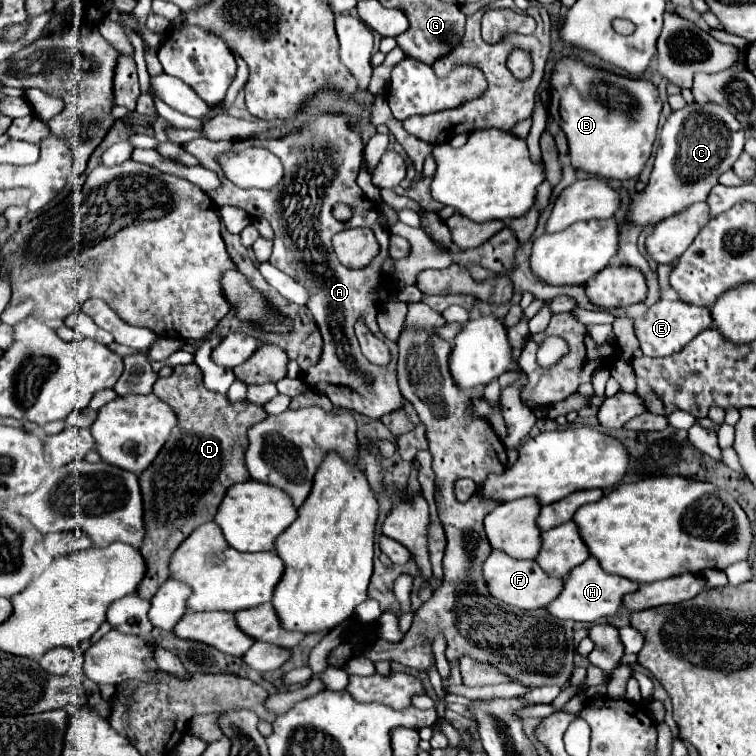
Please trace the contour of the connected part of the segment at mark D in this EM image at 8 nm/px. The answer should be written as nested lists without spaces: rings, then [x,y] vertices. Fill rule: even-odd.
[[[195,364],[175,366],[173,376],[159,378],[153,392],[175,410],[179,424],[173,428],[155,462],[139,476],[147,526],[141,552],[145,556],[147,570],[137,594],[145,600],[151,600],[157,588],[167,580],[171,552],[197,526],[213,520],[229,486],[249,480],[243,458],[247,448],[247,428],[267,416],[261,406],[249,402],[229,404],[227,396],[209,392],[203,386],[201,370]]]

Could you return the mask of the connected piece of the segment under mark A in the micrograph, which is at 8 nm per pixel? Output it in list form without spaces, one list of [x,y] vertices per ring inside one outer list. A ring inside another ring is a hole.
[[[319,116],[311,126],[305,126],[301,132],[289,134],[285,138],[261,139],[259,137],[229,141],[212,141],[207,138],[197,138],[191,140],[187,146],[187,152],[193,154],[204,168],[213,170],[219,174],[223,184],[221,190],[211,194],[213,202],[217,206],[237,206],[243,208],[251,218],[265,218],[273,230],[275,230],[275,242],[273,242],[273,254],[269,262],[291,274],[295,280],[299,280],[311,294],[307,302],[307,310],[311,312],[313,320],[317,322],[321,336],[323,336],[323,354],[319,364],[309,368],[309,372],[303,374],[303,380],[321,390],[321,382],[329,382],[339,388],[349,388],[351,392],[363,396],[363,398],[349,398],[349,404],[341,404],[347,408],[353,408],[373,420],[379,420],[383,414],[395,412],[401,408],[401,392],[397,386],[397,344],[387,340],[375,322],[377,314],[377,304],[371,300],[371,292],[377,284],[385,282],[379,266],[383,260],[389,256],[389,232],[385,232],[379,222],[377,222],[377,208],[375,204],[363,194],[363,190],[357,186],[355,178],[359,172],[359,162],[361,162],[361,152],[363,144],[359,138],[359,130],[355,128],[353,120],[347,120],[343,116]],[[250,146],[264,147],[273,152],[275,156],[281,158],[285,166],[285,180],[283,186],[273,188],[273,190],[257,190],[257,188],[239,188],[223,175],[217,162],[219,153],[236,150],[241,151]],[[343,202],[349,204],[353,210],[351,220],[339,222],[333,218],[331,208],[333,204]],[[355,226],[365,226],[375,230],[377,242],[381,246],[381,252],[375,256],[375,260],[359,270],[343,266],[333,248],[331,248],[331,236],[341,232],[343,228],[355,228]],[[359,318],[367,318],[369,330],[381,338],[389,350],[391,350],[391,362],[387,366],[373,366],[359,350],[359,342],[355,338],[353,326]]]

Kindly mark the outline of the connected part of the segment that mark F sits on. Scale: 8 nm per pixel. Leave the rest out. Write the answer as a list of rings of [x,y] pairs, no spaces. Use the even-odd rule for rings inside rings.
[[[493,550],[491,556],[483,562],[483,578],[487,584],[487,590],[491,596],[497,600],[503,600],[505,604],[523,608],[523,610],[533,610],[533,608],[543,608],[549,604],[563,588],[561,578],[549,578],[537,564],[535,560],[515,560],[507,556],[505,552]]]

